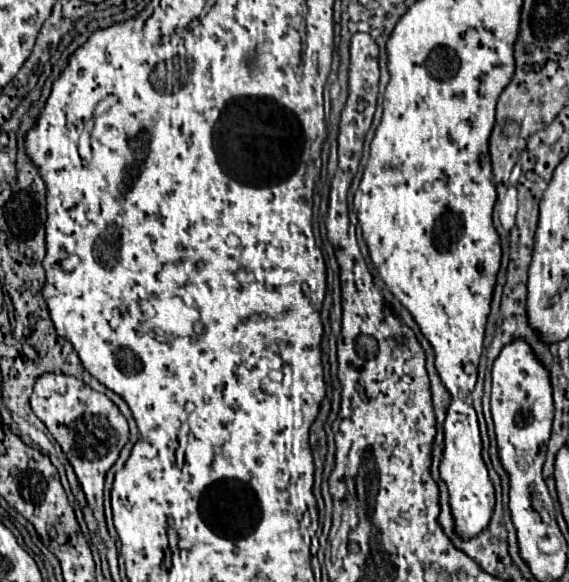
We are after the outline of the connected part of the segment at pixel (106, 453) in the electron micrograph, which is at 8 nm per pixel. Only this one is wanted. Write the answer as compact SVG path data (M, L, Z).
M45 373L37 379L31 395L33 413L47 425L51 435L61 445L69 463L73 465L77 479L85 491L87 505L93 511L99 527L105 533L105 509L103 509L103 485L105 473L117 461L123 445L129 441L129 425L117 405L103 393L93 391L77 377Z

